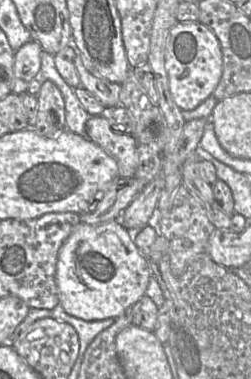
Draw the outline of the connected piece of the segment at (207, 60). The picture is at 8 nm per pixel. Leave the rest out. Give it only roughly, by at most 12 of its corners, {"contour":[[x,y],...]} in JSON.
{"contour":[[201,22],[169,31],[165,69],[184,111],[212,96],[218,38]]}

